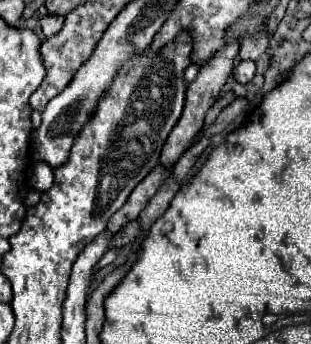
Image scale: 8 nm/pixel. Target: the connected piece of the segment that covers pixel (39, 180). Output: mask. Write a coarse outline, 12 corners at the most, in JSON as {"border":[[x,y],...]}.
{"border":[[36,163],[28,175],[28,185],[46,191],[54,173],[46,163]]}

